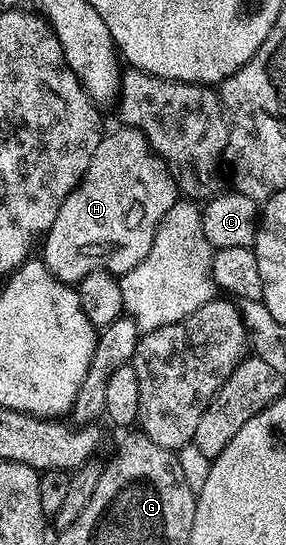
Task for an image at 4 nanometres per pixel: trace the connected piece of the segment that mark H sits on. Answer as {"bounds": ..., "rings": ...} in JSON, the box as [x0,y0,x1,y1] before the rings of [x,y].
{"bounds":[43,127,179,283],"rings":[[[117,127],[110,137],[109,134],[102,136],[99,147],[95,147],[95,156],[91,158],[91,167],[87,167],[81,182],[69,192],[67,199],[63,199],[55,223],[51,223],[43,238],[45,266],[66,283],[76,283],[87,275],[102,271],[114,275],[131,271],[143,263],[147,251],[151,251],[159,223],[177,200],[179,190],[165,160],[149,146],[138,129]]]}

